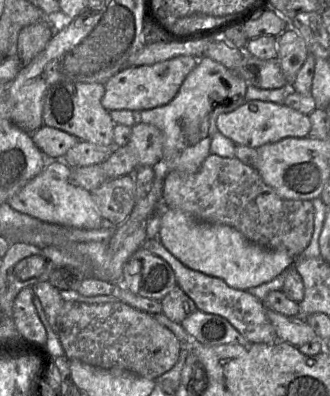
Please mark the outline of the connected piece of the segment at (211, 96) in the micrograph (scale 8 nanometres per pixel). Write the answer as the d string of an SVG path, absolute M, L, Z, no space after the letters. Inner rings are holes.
M202 56L197 66L189 73L177 95L166 105L140 112L140 123L156 126L163 134L163 152L160 168L163 172L179 170L189 174L196 173L204 160L210 155L211 140L216 132L216 119L220 114L229 113L246 103L245 94L248 83L233 71L217 61Z

